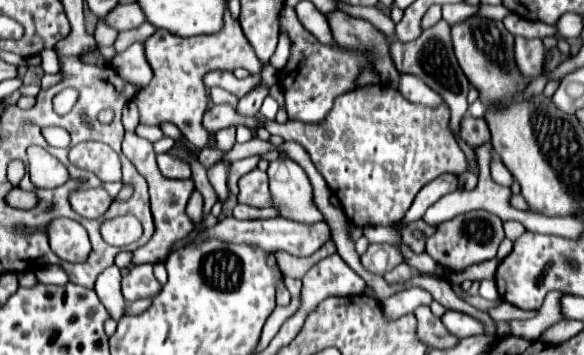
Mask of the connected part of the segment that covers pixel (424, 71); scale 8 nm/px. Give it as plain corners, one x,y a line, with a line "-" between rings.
441,19
439,23
435,23
429,29
423,29
423,33
415,39
415,41
393,41
391,43
391,57
393,63
397,67
397,71
401,73
413,73
417,77
421,77
435,93
439,93
445,103
451,109
451,123
459,125
459,121
463,119
463,115
467,113
467,91
469,91
469,81
463,75
455,53
453,53
453,43
451,43
451,25

